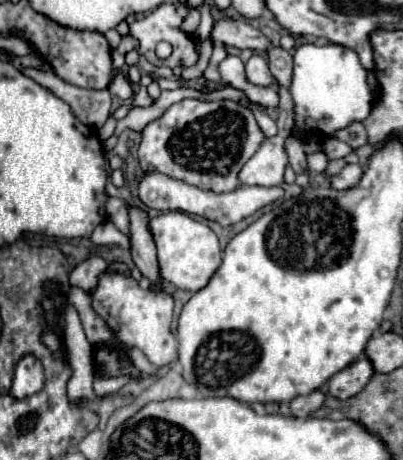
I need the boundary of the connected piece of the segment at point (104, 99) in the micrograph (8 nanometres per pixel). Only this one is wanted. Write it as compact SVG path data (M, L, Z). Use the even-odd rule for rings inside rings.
M23 68L23 74L33 78L37 84L45 86L53 94L57 94L61 100L65 100L71 106L73 114L93 130L101 128L111 114L109 90L85 90L79 86L73 86L61 80L59 76L55 76L53 70L43 72L39 68Z

